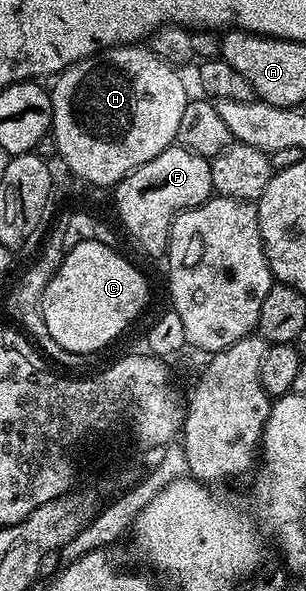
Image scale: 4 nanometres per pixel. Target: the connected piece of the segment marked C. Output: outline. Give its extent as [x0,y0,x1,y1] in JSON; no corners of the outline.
[42,240,150,357]

